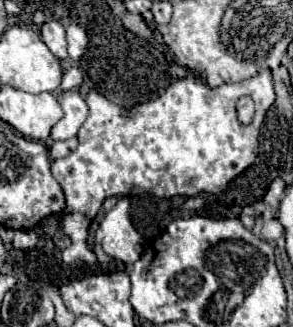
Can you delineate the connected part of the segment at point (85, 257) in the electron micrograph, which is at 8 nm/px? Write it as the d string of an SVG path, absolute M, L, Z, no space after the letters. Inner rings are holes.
M269 69L261 71L257 77L251 77L243 83L219 85L219 87L209 87L199 75L189 73L187 77L171 83L167 91L159 95L157 99L135 105L131 109L131 115L125 115L123 107L107 101L97 91L89 91L85 101L89 105L89 117L77 133L77 139L79 139L77 149L63 159L55 159L51 165L51 173L59 181L67 197L62 229L71 237L72 243L67 249L63 249L65 263L95 263L97 261L91 248L87 247L88 228L91 219L97 215L99 207L103 205L103 201L111 195L150 193L155 197L169 199L175 195L195 197L199 193L219 195L221 191L225 191L229 181L253 165L253 161L256 160L260 127L267 109L275 101L275 91L273 91ZM243 95L249 95L255 101L255 117L253 117L253 123L247 127L237 121L237 111L235 111L235 101Z

